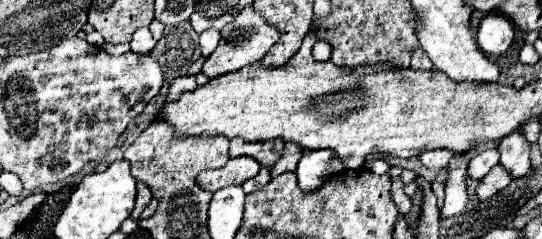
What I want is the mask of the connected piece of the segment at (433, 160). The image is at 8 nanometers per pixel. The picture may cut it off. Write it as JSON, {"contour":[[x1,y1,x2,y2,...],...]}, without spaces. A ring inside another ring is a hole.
{"contour":[[426,150,420,154,420,160,426,168,444,168,450,156,454,156,450,150]]}

